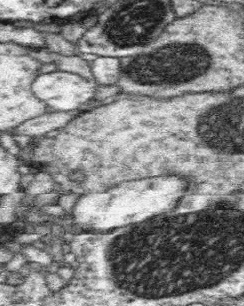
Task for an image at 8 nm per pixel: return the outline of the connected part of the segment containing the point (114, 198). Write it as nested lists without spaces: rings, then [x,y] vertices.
[[[157,176],[147,180],[131,180],[120,182],[108,191],[93,194],[81,194],[72,208],[71,228],[78,230],[92,230],[93,232],[107,232],[114,228],[139,224],[155,218],[159,212],[171,212],[177,206],[177,200],[185,196],[187,180],[179,176]]]

